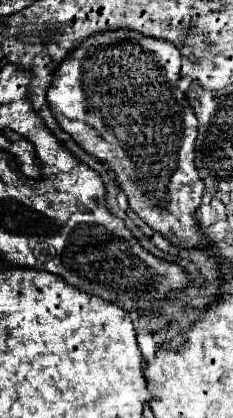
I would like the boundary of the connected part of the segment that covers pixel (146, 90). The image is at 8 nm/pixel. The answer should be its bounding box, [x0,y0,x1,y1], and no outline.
[47,30,205,248]

